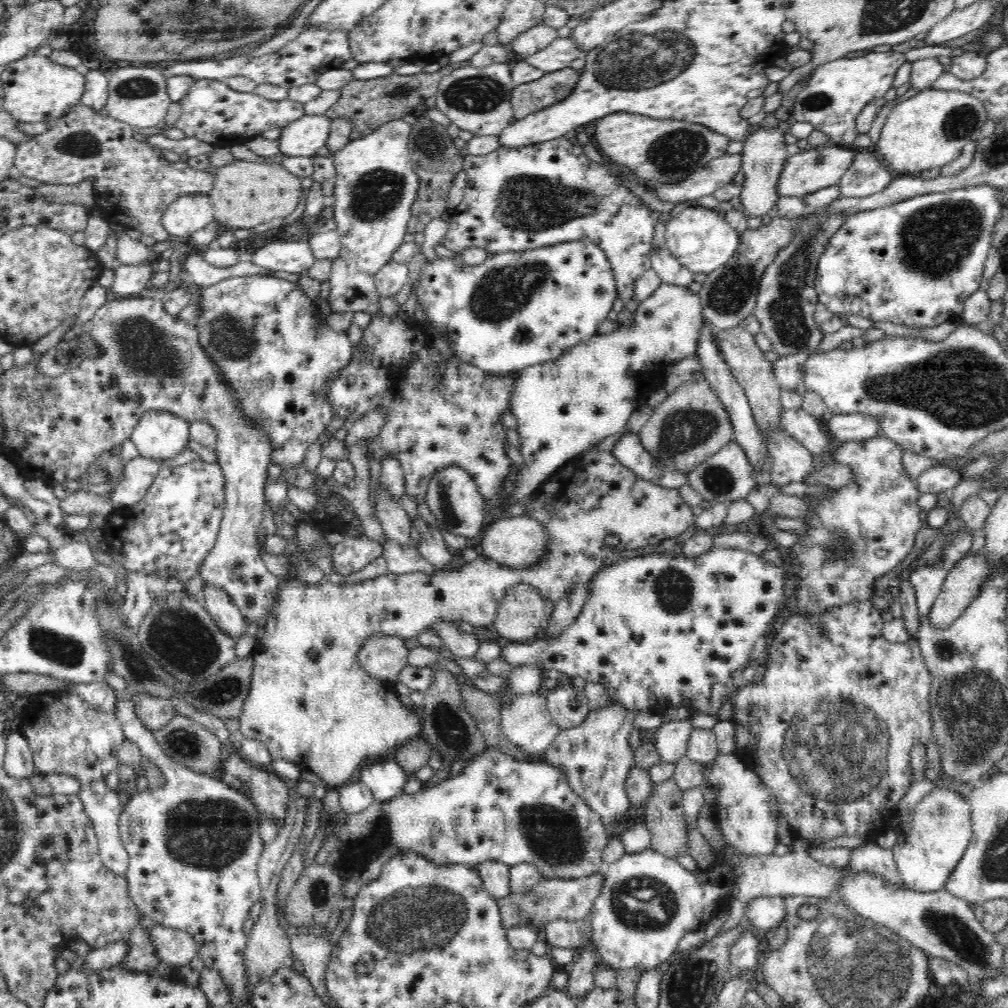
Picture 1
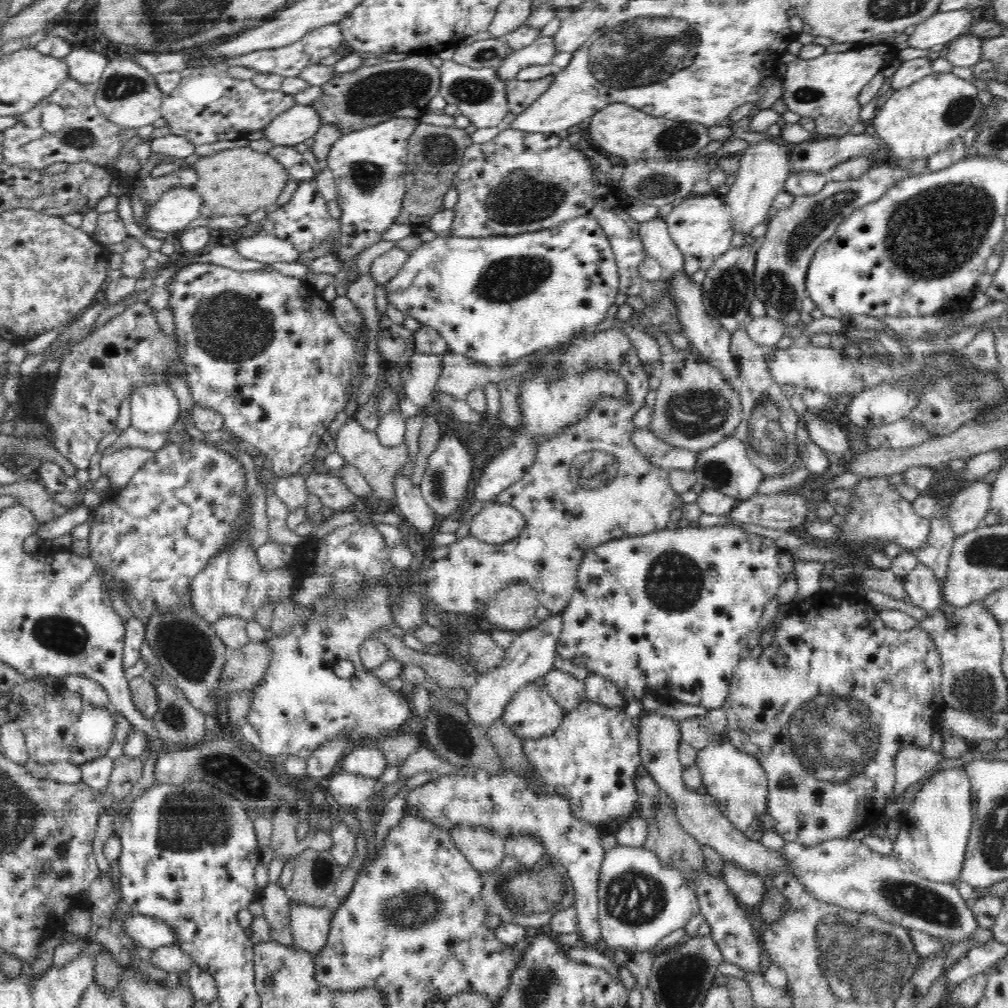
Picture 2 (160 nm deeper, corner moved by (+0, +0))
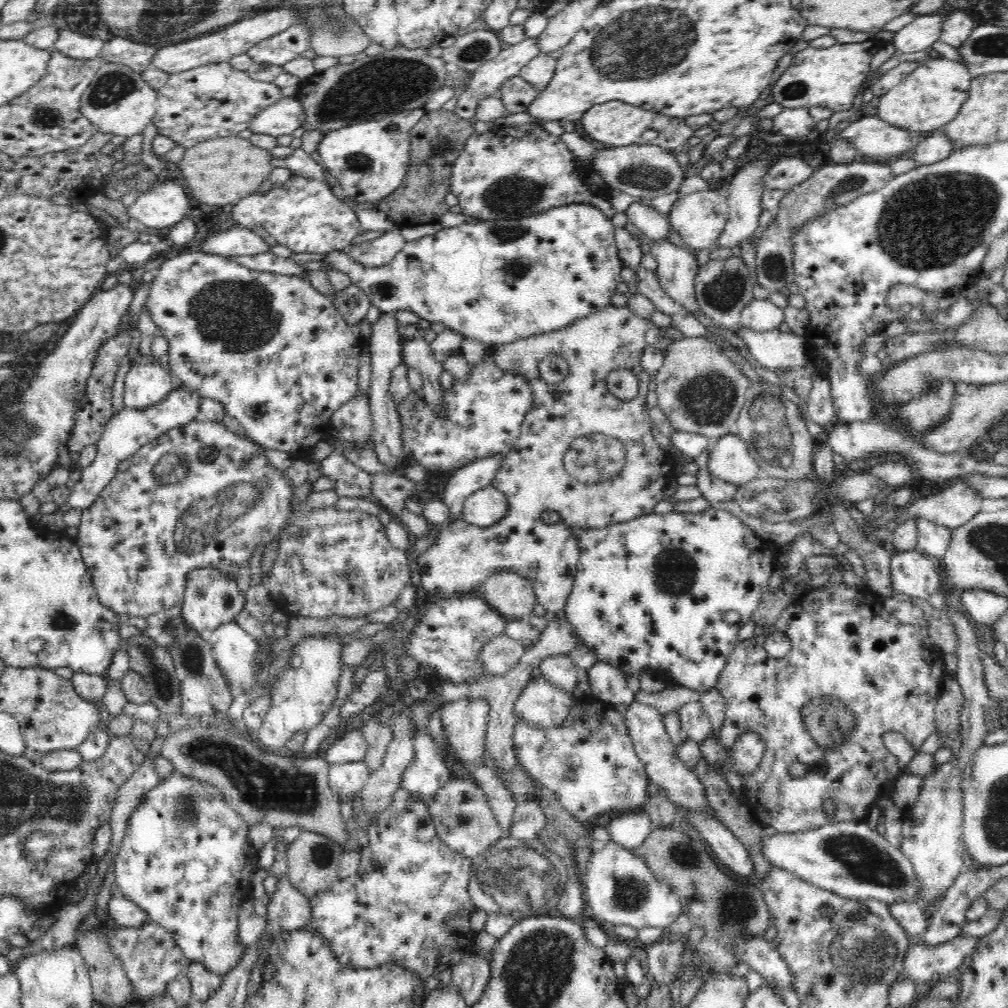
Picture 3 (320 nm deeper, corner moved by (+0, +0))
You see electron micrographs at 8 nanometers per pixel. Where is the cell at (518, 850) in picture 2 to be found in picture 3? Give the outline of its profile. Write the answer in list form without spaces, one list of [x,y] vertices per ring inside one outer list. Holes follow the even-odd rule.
[[[536,798],[528,799],[516,806],[512,829],[508,836],[535,846],[538,833],[546,824],[547,818],[542,811],[542,805]]]

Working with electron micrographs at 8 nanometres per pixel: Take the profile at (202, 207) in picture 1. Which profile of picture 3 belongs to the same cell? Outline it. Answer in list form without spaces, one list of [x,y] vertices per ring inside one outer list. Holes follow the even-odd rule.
[[[174,179],[158,182],[140,193],[134,203],[125,209],[129,218],[157,229],[170,228],[192,212],[186,192]]]

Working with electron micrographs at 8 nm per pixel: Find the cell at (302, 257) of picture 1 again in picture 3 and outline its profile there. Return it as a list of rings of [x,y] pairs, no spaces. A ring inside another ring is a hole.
[[[233,224],[224,232],[213,232],[200,239],[200,251],[219,254],[223,257],[253,255],[264,251],[274,244],[268,237],[262,238],[252,229]]]

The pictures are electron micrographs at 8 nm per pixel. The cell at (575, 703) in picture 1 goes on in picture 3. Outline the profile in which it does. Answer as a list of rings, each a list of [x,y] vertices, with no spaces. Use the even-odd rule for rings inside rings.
[[[567,654],[547,656],[539,664],[542,676],[550,683],[566,691],[573,692],[573,686],[577,683],[578,666]]]

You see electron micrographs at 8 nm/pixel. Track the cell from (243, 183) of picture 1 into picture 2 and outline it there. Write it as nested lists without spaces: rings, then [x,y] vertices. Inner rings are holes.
[[[248,147],[220,150],[196,160],[193,170],[198,173],[195,188],[202,196],[205,211],[212,217],[250,215],[259,208],[272,208],[288,182],[284,166],[268,153],[260,153]]]

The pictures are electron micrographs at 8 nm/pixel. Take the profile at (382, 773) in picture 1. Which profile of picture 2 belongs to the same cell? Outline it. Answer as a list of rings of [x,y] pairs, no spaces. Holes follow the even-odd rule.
[[[372,743],[356,744],[354,750],[339,759],[341,770],[378,780],[388,765],[384,753]]]

